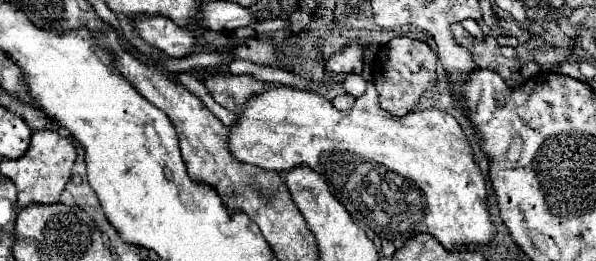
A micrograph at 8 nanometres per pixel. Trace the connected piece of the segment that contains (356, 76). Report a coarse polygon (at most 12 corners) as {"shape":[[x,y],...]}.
{"shape":[[372,65],[344,75],[340,85],[354,97],[366,91]]}

